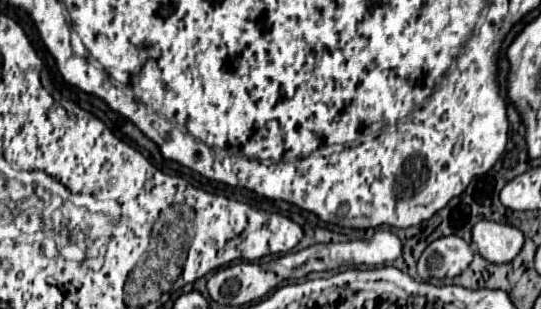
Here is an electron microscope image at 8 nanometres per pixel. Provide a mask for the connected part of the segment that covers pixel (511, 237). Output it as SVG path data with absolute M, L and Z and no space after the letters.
M480 220L472 228L472 242L486 260L502 264L514 260L514 256L520 252L524 234L510 224Z

